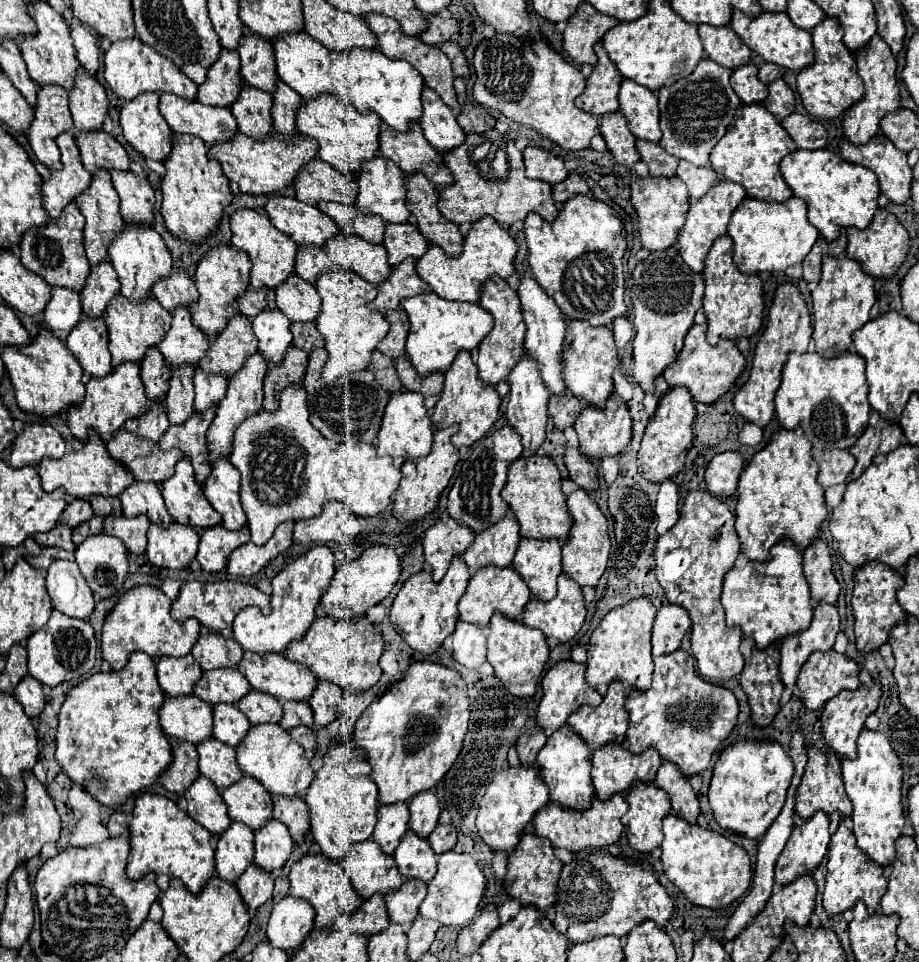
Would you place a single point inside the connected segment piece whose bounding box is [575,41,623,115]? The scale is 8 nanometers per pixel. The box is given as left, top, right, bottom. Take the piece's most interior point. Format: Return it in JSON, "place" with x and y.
{"place":[600,96]}

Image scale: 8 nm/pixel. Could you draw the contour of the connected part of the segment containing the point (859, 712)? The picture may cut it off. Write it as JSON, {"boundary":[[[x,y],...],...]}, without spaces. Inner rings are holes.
{"boundary":[[[873,679],[873,687],[859,685],[857,691],[843,689],[843,691],[839,691],[839,695],[829,699],[825,703],[823,715],[821,715],[821,729],[823,729],[823,737],[825,737],[825,747],[831,747],[841,757],[855,759],[857,757],[857,749],[855,749],[857,735],[863,729],[867,715],[871,715],[877,709],[879,699],[881,699],[881,681],[879,679]]]}

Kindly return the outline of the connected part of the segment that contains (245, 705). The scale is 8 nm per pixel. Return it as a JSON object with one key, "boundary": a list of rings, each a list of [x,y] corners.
{"boundary":[[[251,689],[249,695],[241,697],[237,707],[245,713],[245,717],[251,721],[251,725],[259,723],[279,723],[283,715],[283,707],[275,697],[269,697],[269,693],[261,693]]]}

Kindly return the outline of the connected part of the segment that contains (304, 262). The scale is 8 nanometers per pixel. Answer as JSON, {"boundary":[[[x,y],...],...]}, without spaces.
{"boundary":[[[299,245],[297,257],[295,257],[295,273],[301,279],[315,283],[317,277],[331,267],[333,267],[333,261],[327,259],[327,253],[323,249],[317,249],[315,245]]]}

